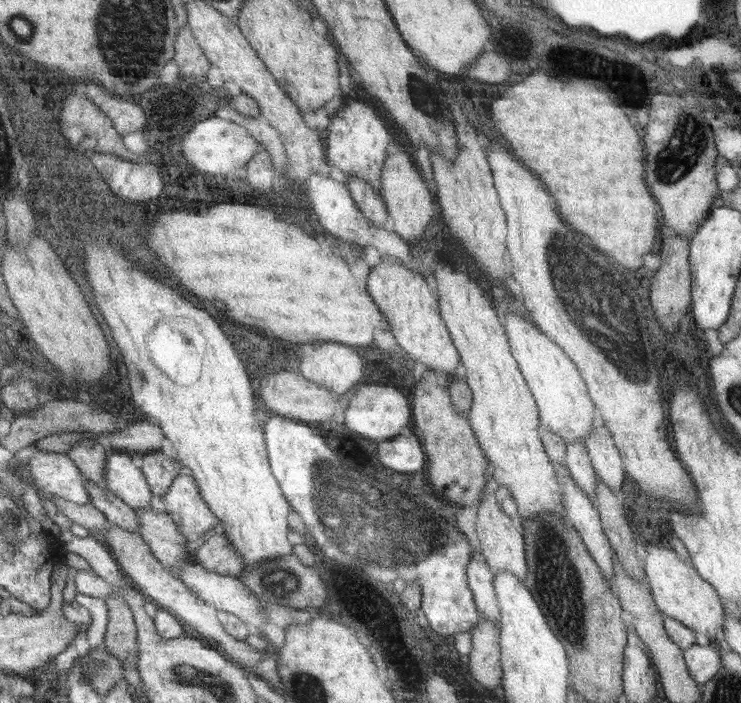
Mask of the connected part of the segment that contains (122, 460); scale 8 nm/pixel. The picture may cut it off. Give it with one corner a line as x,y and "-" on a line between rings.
113,452
107,460
107,478
105,484
113,490
121,500
125,500
135,510
151,508
153,488
141,468
135,468
133,454
129,452

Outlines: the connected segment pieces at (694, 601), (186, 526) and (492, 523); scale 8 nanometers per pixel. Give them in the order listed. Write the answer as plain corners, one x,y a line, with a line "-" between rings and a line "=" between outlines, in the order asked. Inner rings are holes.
647,542
645,546
647,546
645,548
647,552
641,558
643,572
647,574
649,592
653,596
653,602
657,604
659,612
665,614
667,618
677,620
679,624
683,624
685,628
689,628
693,632
705,634
713,646
721,648
723,646
721,628
725,624
725,610
723,610
723,604
719,602
719,594
715,592
715,588
707,580
699,578
697,570
681,564
669,544
657,546
655,542
-
717,630
721,630
721,632
717,632
=
179,476
171,486
171,492
163,496
163,502
167,508
165,512
173,516
179,524
179,532
183,532
183,536
191,542
211,536
211,528
221,522
203,500
199,484
193,476
=
491,476
491,482
489,482
489,488
487,488
487,494
485,494
485,500
477,512
477,550
487,558
487,564
491,568
491,572
495,576
499,576
501,572
509,572
513,576
517,576
523,584
525,584
525,578
527,578
527,538
523,534
523,528
519,526
519,520
513,518
513,516
507,516
497,498
495,498
495,492
497,492
497,484

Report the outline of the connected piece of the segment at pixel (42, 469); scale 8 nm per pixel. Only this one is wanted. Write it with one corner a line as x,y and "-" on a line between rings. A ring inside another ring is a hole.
31,446
33,458
31,464
31,476
35,482
45,488
47,492
53,492
53,496
71,500
75,504
87,506
91,504
91,492
87,490
87,476
83,470
75,464
75,460
69,454
55,454

